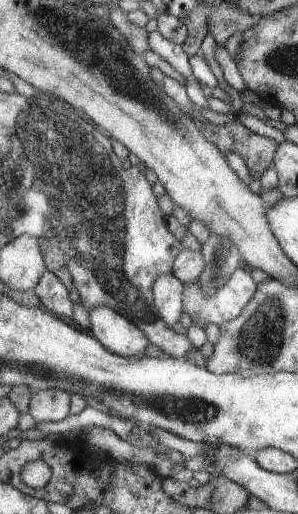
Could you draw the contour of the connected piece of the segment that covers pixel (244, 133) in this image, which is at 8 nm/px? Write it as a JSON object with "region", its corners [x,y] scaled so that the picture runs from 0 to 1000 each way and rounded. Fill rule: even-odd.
{"region":[[[661,233],[661,249],[674,249],[705,274],[715,274],[755,304],[768,296],[795,296],[822,307],[836,335],[849,346],[876,350],[883,339],[916,323],[926,296],[940,280],[812,245],[802,237],[752,243],[715,243],[705,237]]]}

